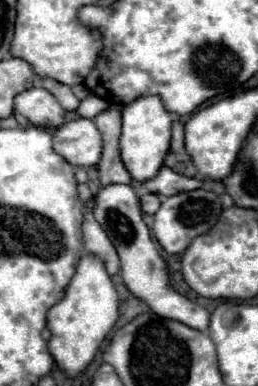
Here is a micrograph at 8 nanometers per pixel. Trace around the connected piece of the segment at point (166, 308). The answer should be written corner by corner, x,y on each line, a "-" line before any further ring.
111,184
111,186
101,188
97,192
97,206
93,210
93,216
101,224
101,228
107,232
113,246
117,248
117,254
121,260
121,278
123,278
123,284
129,288
129,292
135,298
143,300
151,308
151,312
155,312
157,316
177,320
189,328
207,332
209,312
205,308
201,308
199,304
191,302
189,298
185,298
183,294
179,294
171,286
167,262
161,258
161,254
157,250
157,242
151,236
151,232
143,220
141,204
139,204
139,198
137,198
133,186

